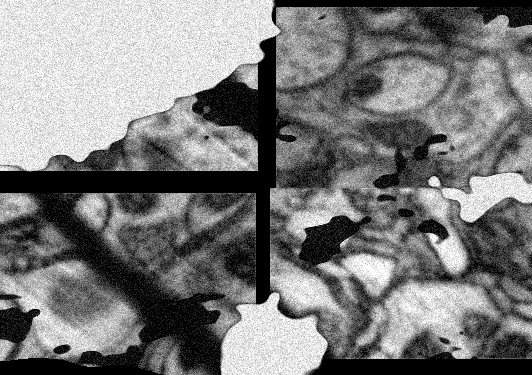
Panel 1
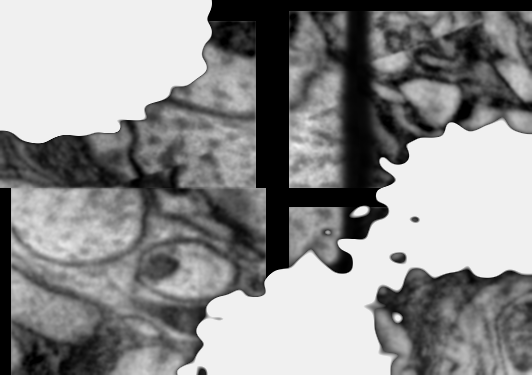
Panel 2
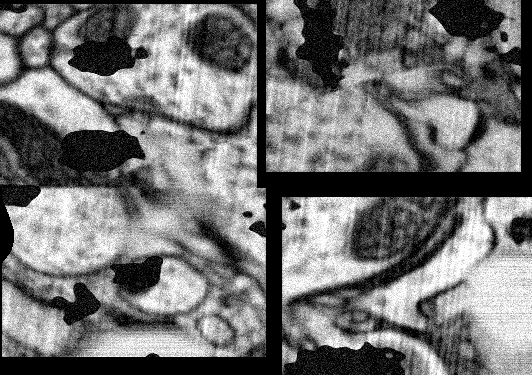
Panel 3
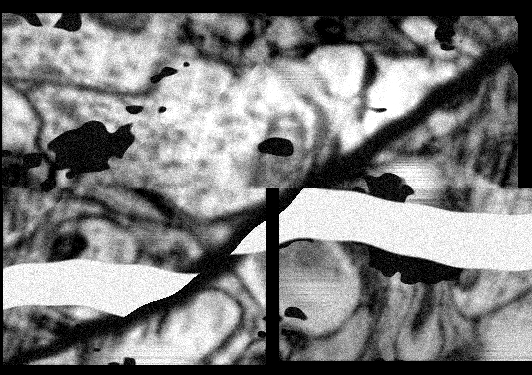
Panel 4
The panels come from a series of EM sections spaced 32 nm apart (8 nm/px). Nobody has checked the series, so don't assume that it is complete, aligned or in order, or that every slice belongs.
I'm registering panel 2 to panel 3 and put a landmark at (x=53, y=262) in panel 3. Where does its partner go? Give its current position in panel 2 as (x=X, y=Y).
(x=64, y=249)

